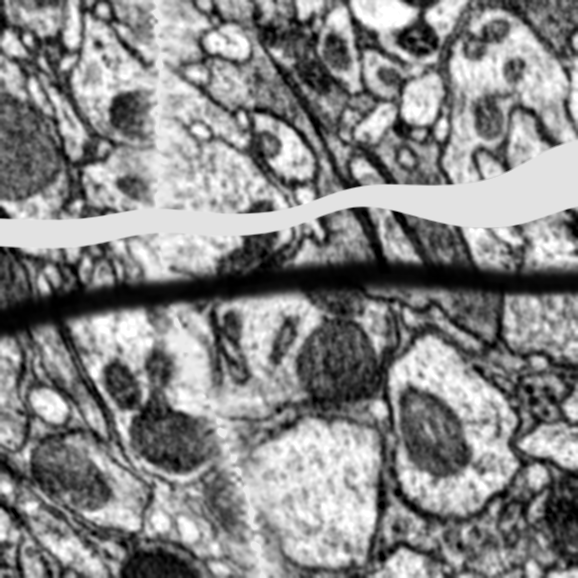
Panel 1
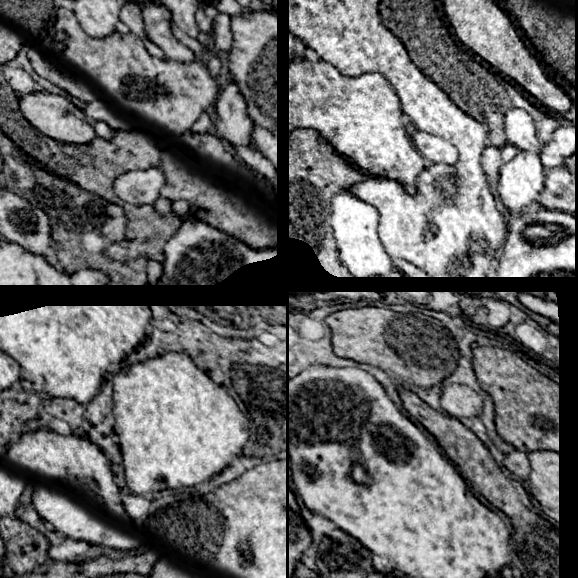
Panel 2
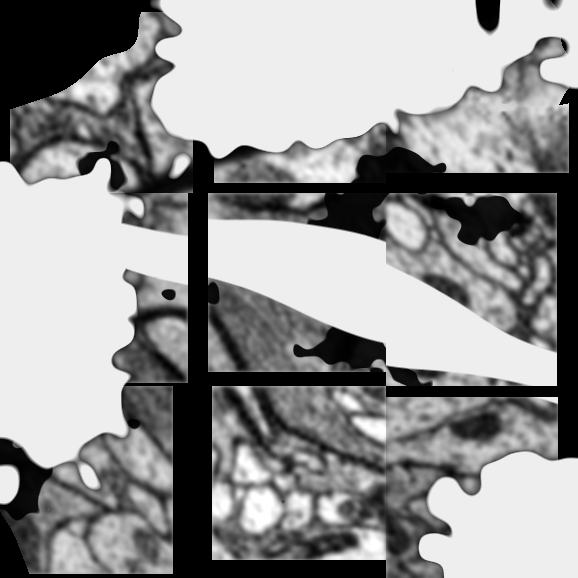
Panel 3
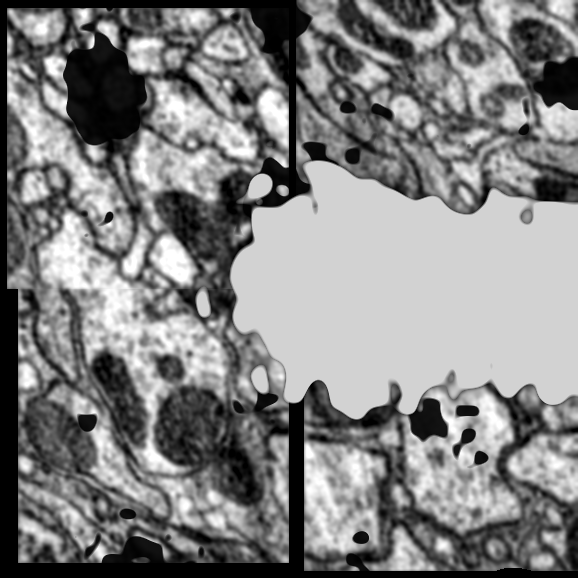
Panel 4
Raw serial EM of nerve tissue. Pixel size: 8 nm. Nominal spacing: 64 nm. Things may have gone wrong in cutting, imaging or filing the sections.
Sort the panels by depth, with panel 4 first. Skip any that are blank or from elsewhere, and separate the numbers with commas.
4, 3, 2, 1

